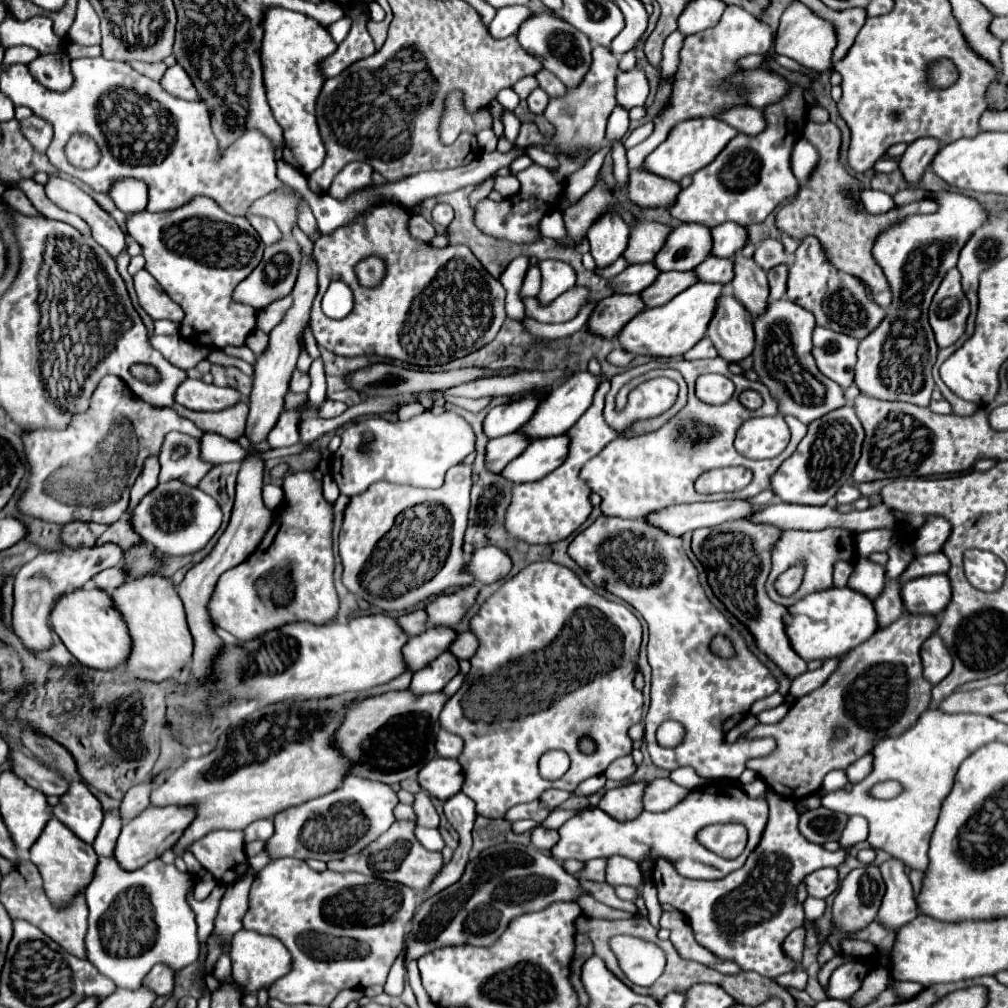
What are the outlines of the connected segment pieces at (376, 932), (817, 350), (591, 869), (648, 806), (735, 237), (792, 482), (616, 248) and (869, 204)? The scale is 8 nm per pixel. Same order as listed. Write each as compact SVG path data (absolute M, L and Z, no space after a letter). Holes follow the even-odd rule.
M284 857L270 861L254 879L250 889L250 907L244 915L244 929L278 937L284 947L292 953L292 971L278 979L270 989L268 997L290 1005L312 1003L330 1005L332 999L344 989L366 989L370 985L384 985L388 969L402 951L408 925L418 907L416 891L362 873L316 873L304 861Z
M816 325L812 343L812 355L818 369L840 387L850 387L854 383L858 339Z
M592 859L586 863L586 869L580 875L586 879L592 879L592 881L604 881L606 863L608 863L606 859Z
M654 779L644 793L644 809L646 811L668 811L678 805L690 789L672 783L670 779Z
M722 223L712 229L712 239L714 239L712 255L732 257L748 243L748 231L746 227L736 223Z
M840 407L808 425L808 433L800 441L802 453L796 451L792 453L790 459L782 463L782 467L774 473L770 487L786 503L824 505L852 477L852 471L860 459L862 441L864 441L864 429L860 419L856 417L854 407ZM820 443L822 443L822 455L820 455Z
M604 215L596 221L596 225L590 227L588 231L588 241L590 241L590 253L598 265L598 269L612 265L616 261L626 245L628 245L628 233L630 227L624 225L624 221L618 215Z
M864 191L862 193L862 203L864 203L864 209L870 213L870 215L880 215L880 213L888 213L890 209L896 207L896 203L892 201L890 195L882 193L882 191Z

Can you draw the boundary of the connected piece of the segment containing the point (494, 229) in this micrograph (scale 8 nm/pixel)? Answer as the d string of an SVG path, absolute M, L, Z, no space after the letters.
M556 155L556 157L560 161L560 167L556 169L556 173L532 163L528 169L520 171L520 191L516 195L500 201L500 203L494 203L490 199L480 201L478 207L476 207L476 215L474 215L474 221L476 221L478 229L484 231L486 235L492 235L496 239L508 239L512 243L532 243L532 241L540 239L538 221L546 215L548 209L558 205L558 197L564 189L566 175L570 175L572 171L576 171L584 165L582 159L570 161L564 155Z

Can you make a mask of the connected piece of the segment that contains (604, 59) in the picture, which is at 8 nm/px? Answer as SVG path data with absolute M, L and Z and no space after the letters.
M594 47L594 61L584 81L576 85L576 89L568 89L562 97L552 97L550 105L544 111L544 117L554 123L556 133L551 138L544 138L534 123L522 123L518 131L518 147L528 145L553 144L558 152L568 157L584 157L590 159L596 151L602 148L606 123L616 107L616 73L618 73L618 57L610 53L606 47Z

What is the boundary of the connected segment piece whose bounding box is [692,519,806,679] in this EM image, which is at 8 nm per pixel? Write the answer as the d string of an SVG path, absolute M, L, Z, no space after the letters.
M748 519L732 521L716 527L696 529L692 537L692 551L702 561L708 571L708 583L714 593L724 601L724 605L750 629L756 637L758 647L790 677L798 677L806 671L806 661L798 657L788 641L784 639L784 615L786 607L770 601L764 583L770 573L770 551L780 535L774 525L760 525Z

